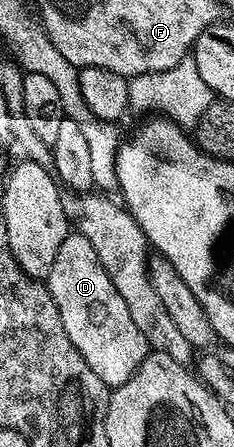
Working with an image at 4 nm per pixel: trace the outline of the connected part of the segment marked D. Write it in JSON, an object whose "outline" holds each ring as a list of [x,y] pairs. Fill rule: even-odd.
{"outline":[[[68,233],[65,241],[61,241],[61,249],[57,249],[57,257],[53,257],[53,269],[49,269],[45,282],[57,305],[57,313],[61,313],[61,325],[65,325],[69,341],[85,357],[89,369],[111,389],[129,381],[141,361],[145,361],[149,348],[88,238]]]}

